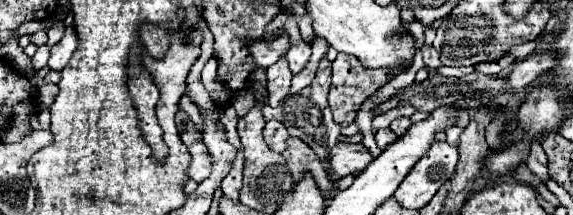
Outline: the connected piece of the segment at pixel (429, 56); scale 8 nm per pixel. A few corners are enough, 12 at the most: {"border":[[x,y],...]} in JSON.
{"border":[[424,44],[424,64],[428,68],[442,66],[440,56],[432,46]]}

